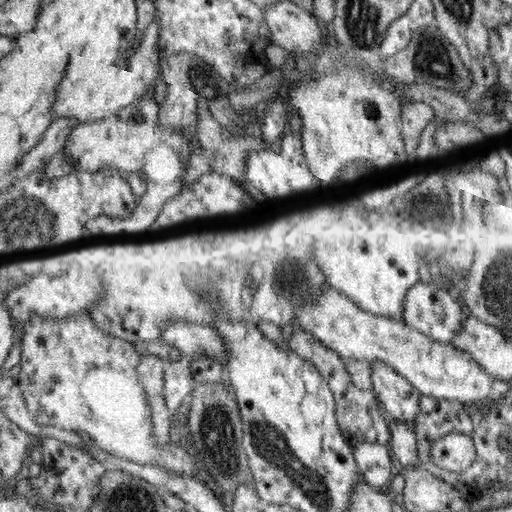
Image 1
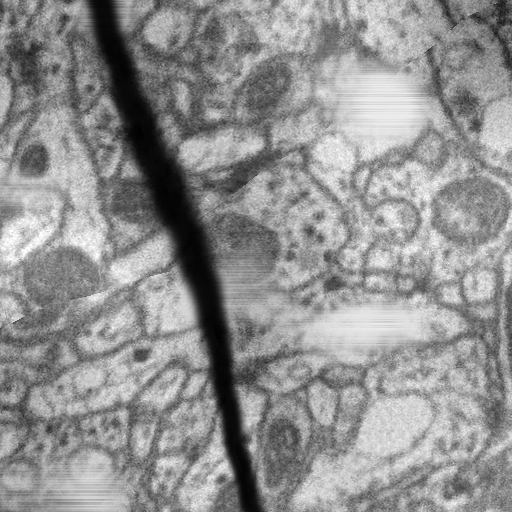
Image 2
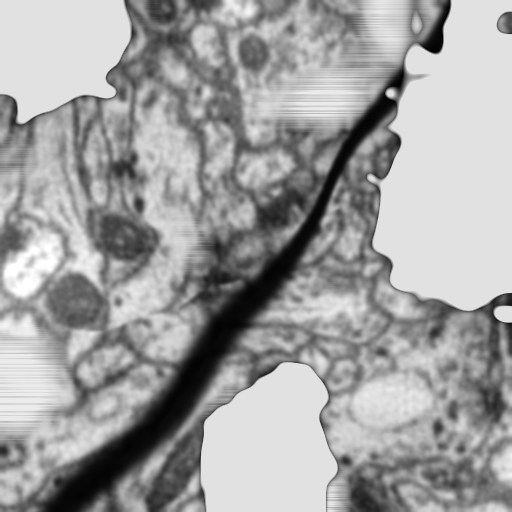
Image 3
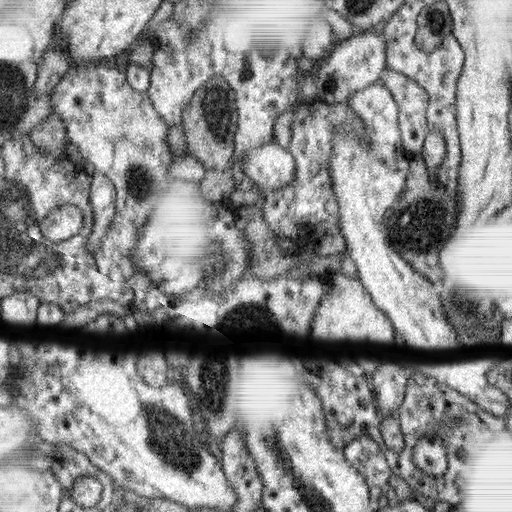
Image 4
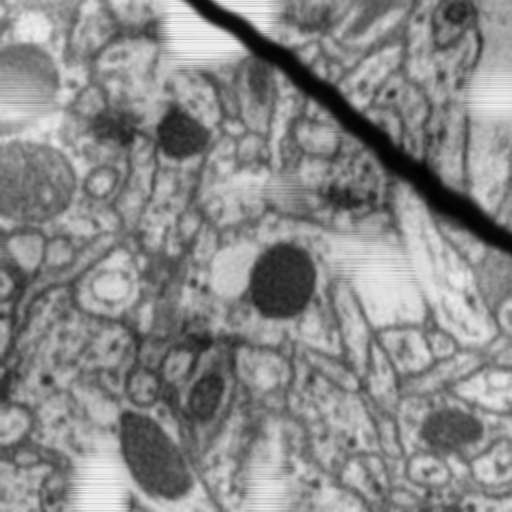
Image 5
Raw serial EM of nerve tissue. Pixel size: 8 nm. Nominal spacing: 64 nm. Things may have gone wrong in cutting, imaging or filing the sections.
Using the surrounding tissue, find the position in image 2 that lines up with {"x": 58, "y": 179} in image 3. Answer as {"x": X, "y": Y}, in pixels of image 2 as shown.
{"x": 53, "y": 146}

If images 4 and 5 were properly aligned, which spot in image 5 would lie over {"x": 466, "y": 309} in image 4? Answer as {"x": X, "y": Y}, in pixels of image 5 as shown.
{"x": 495, "y": 289}

